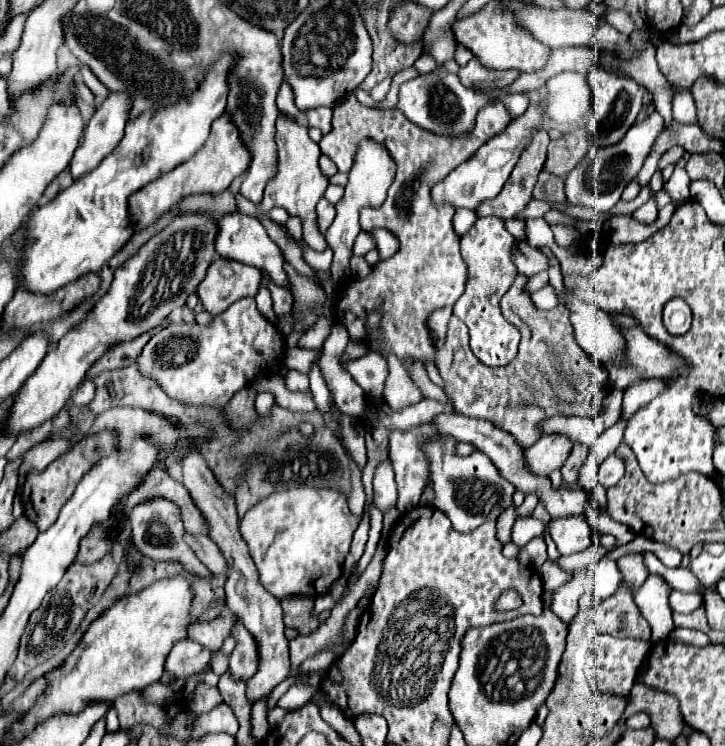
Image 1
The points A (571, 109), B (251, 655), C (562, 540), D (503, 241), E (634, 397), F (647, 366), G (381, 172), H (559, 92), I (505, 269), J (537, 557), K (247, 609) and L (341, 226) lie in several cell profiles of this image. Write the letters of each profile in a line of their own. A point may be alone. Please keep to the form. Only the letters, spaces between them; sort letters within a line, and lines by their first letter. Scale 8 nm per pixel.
A H
B
C
D I
E
F
G L
J
K

